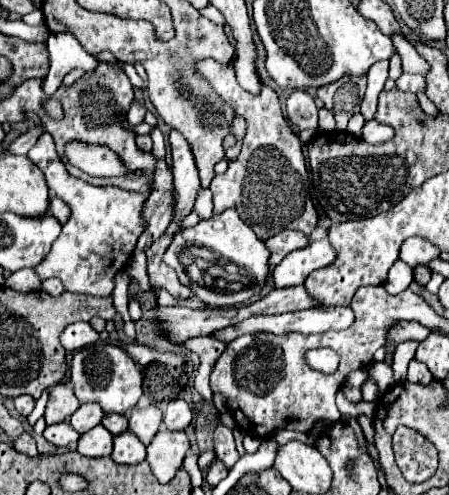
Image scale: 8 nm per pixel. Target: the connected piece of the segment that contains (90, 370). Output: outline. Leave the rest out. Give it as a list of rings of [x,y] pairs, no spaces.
[[[91,345],[81,349],[71,359],[71,385],[81,403],[95,401],[105,413],[127,415],[143,395],[143,375],[133,359],[115,345]]]

